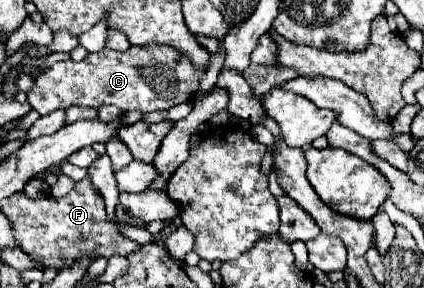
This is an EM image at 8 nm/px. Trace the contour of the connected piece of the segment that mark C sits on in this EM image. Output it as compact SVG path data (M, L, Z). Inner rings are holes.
M167 44L131 46L125 52L103 48L101 52L89 54L85 60L63 60L55 62L47 72L39 74L33 88L27 94L27 102L41 114L47 116L55 110L69 106L99 108L113 104L125 112L151 112L169 110L181 102L191 102L199 90L203 70L195 70L189 56Z

